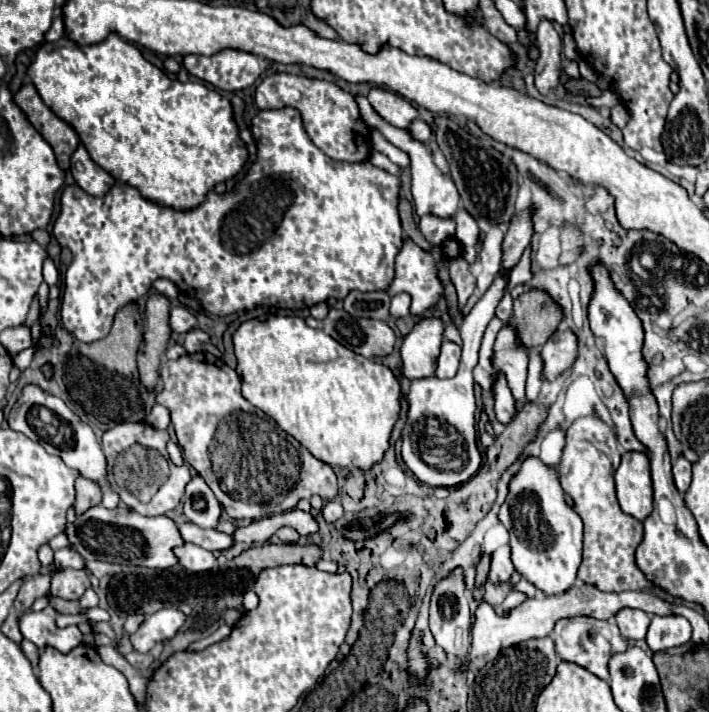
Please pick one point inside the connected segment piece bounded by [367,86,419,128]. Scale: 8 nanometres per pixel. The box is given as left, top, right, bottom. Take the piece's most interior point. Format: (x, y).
(393, 108)

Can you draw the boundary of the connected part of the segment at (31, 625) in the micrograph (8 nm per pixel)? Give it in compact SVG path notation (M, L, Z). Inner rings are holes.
M47 606L41 612L25 612L19 618L19 628L27 640L37 644L39 648L55 648L63 654L69 654L75 646L81 644L81 630L77 626L59 628L55 624L57 612Z

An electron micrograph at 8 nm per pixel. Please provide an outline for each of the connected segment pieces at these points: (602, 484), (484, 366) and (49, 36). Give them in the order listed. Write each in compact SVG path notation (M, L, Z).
M591 414L575 420L565 432L565 448L559 464L559 480L565 494L573 498L573 510L583 520L583 564L579 580L603 592L647 590L653 584L635 566L635 548L643 540L643 522L623 514L615 496L613 474L621 462L617 438L599 416Z
M493 318L485 330L485 336L483 336L483 344L481 344L481 350L479 350L479 364L473 368L473 380L483 386L483 390L491 390L493 386L493 380L495 380L495 368L491 364L491 354L493 354L493 342L495 342L495 336L499 332L499 328L503 326L503 322L499 318Z
M57 18L57 20L53 20L53 24L51 24L51 28L49 28L47 34L45 34L45 40L47 42L55 42L55 40L59 40L59 38L63 38L63 20L61 18Z

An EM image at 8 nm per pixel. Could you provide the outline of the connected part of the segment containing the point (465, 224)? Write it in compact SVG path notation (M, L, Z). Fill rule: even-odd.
M459 210L459 214L455 214L455 222L457 222L457 240L465 246L475 246L479 242L479 228L477 222L471 218L471 214L467 214L467 210Z

